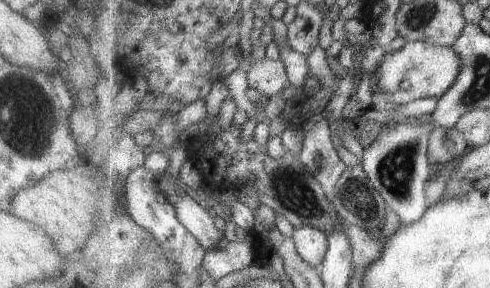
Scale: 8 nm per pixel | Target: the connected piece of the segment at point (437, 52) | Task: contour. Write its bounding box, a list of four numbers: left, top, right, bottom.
[371,41,462,106]

